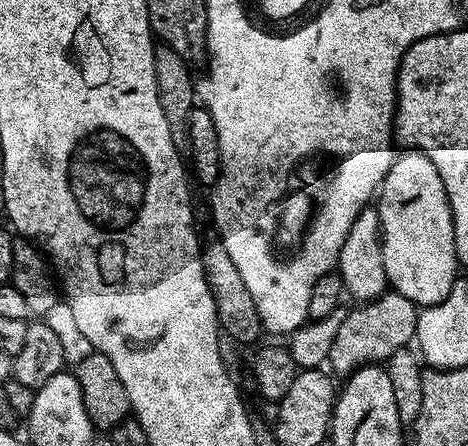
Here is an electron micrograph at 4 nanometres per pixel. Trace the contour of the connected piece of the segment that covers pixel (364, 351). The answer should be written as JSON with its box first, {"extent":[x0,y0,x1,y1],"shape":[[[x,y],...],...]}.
{"extent":[326,290,418,378],"shape":[[[388,290],[378,299],[357,303],[355,307],[356,309],[353,312],[351,310],[345,311],[344,321],[342,326],[338,326],[338,334],[334,334],[334,346],[330,346],[330,354],[326,361],[327,367],[337,377],[340,375],[340,378],[347,378],[365,366],[383,365],[398,350],[409,347],[413,343],[416,334],[418,306],[402,294]]]}

